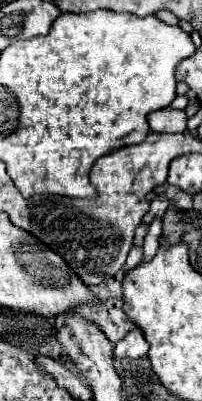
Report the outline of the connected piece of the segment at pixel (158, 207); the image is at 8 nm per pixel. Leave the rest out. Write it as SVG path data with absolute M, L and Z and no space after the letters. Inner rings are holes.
M158 194L158 196L152 200L150 210L148 210L148 214L144 216L144 222L152 222L154 216L162 216L162 214L166 212L166 208L168 208L168 198L166 198L164 194Z

